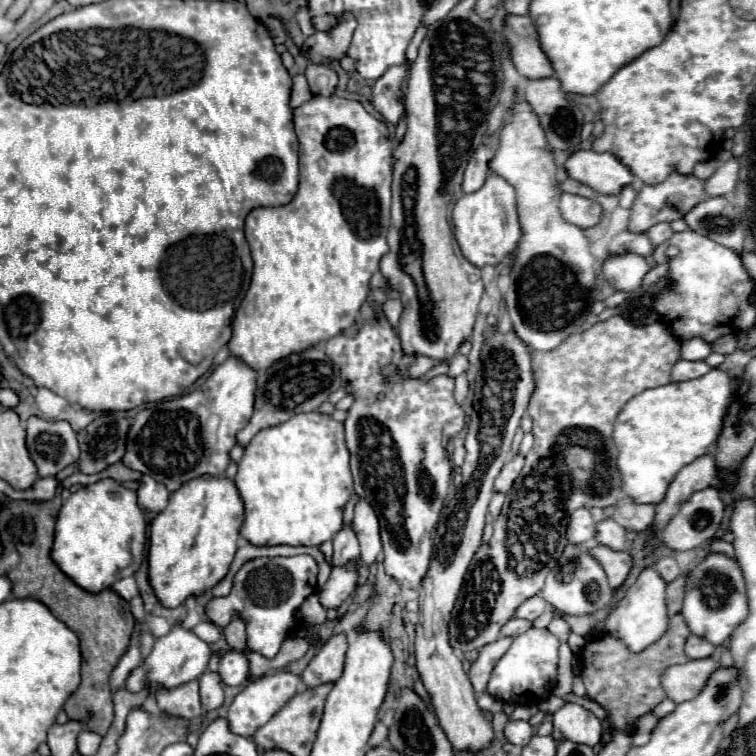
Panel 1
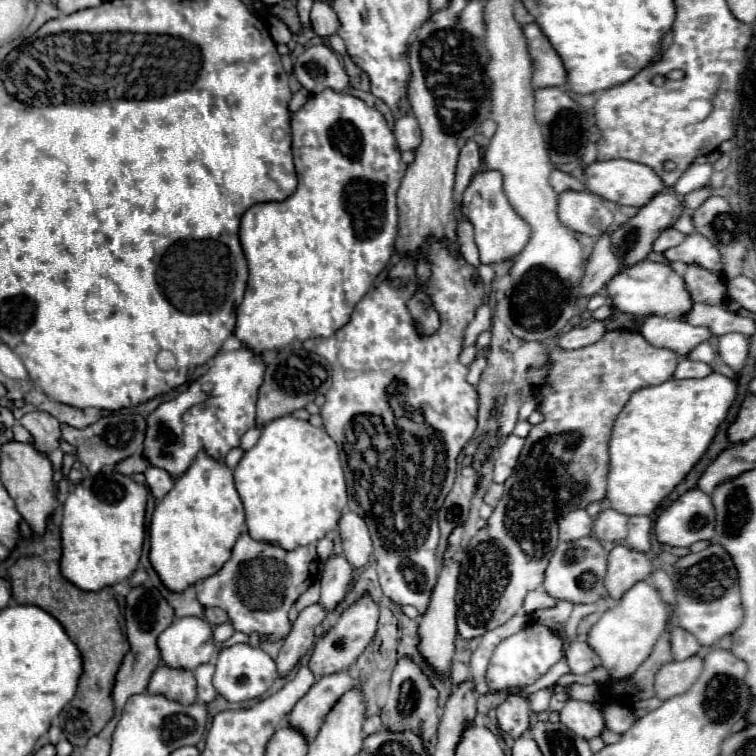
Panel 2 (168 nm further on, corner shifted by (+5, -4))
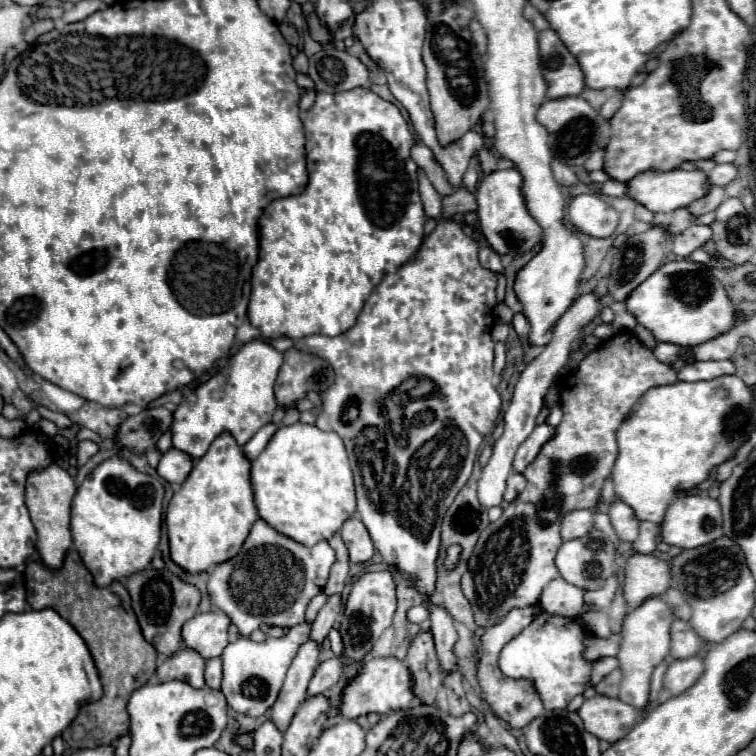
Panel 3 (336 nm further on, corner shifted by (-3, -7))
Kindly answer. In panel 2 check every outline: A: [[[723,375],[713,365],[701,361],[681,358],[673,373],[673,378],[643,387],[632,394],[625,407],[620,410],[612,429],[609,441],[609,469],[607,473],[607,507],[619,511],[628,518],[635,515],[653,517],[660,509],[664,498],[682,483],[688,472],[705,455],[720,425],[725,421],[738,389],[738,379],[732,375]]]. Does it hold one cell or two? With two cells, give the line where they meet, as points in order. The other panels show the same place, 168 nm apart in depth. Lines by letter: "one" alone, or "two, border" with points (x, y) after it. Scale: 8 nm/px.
A: two, border (714, 369), (703, 377), (672, 378)

